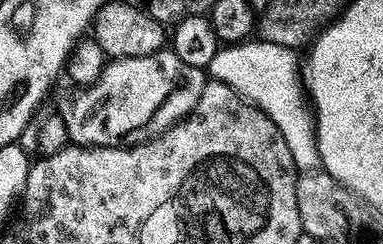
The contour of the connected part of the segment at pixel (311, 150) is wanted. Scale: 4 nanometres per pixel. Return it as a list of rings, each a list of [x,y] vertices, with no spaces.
[[[256,38],[251,42],[221,47],[208,63],[206,72],[213,79],[223,80],[246,100],[267,112],[274,126],[282,130],[297,169],[301,173],[312,174],[321,167],[318,128],[314,123],[313,109],[306,99],[305,85],[300,85],[300,68],[296,65],[296,56],[297,53],[291,48]]]

